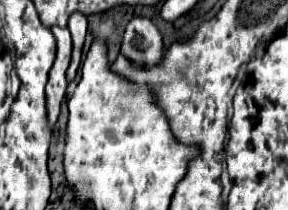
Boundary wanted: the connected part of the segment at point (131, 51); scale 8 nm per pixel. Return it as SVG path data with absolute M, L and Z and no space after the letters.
M146 17L132 19L126 27L120 53L134 65L158 65L164 57L164 47L156 25Z

